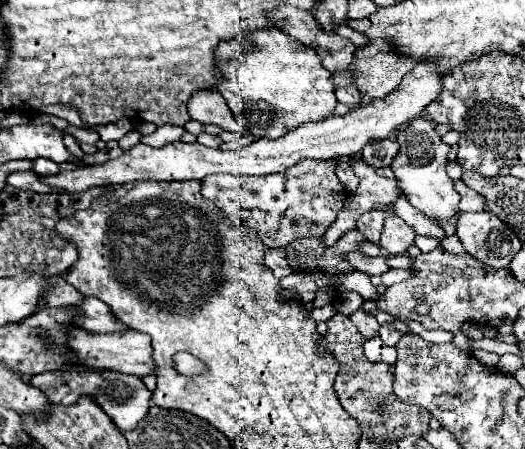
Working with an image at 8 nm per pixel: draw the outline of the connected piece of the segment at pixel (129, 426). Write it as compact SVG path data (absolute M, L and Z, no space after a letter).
M63 370L45 372L45 374L33 376L31 384L37 386L41 392L45 392L51 404L61 404L61 406L71 406L77 402L79 396L91 394L95 402L111 416L111 420L121 432L129 432L137 428L139 420L147 414L149 400L151 400L151 392L145 388L141 378L133 374L121 374L121 372L109 372L109 370L85 372L85 374L79 374L75 370L73 372L63 372Z

